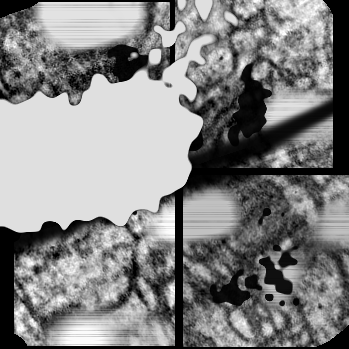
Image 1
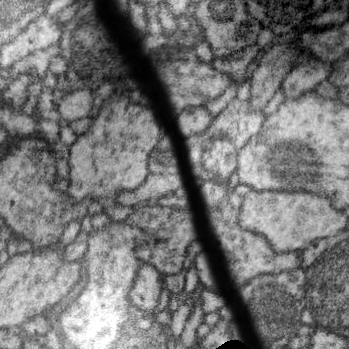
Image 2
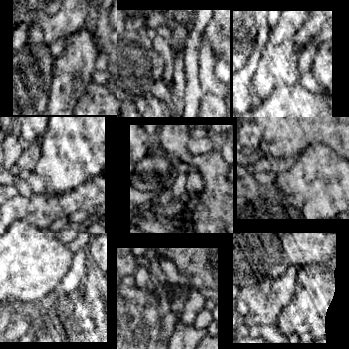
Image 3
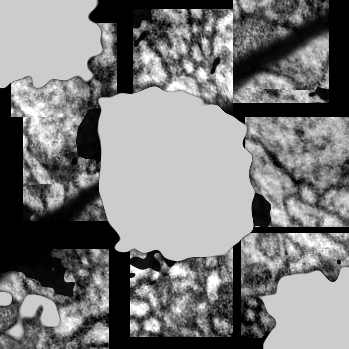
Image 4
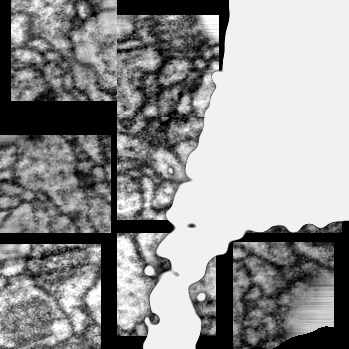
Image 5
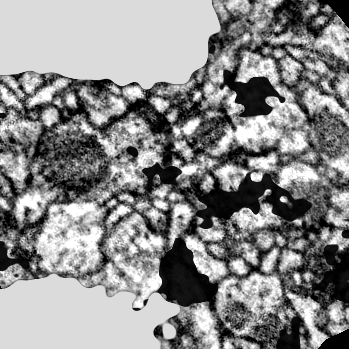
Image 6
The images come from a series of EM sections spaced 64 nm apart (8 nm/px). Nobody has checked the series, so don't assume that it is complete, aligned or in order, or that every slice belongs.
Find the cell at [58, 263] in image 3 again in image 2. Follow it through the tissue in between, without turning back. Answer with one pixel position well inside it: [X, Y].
[29, 285]

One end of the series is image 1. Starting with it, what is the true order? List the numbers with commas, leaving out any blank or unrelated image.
1, 3, 6, 4, 5, 2

